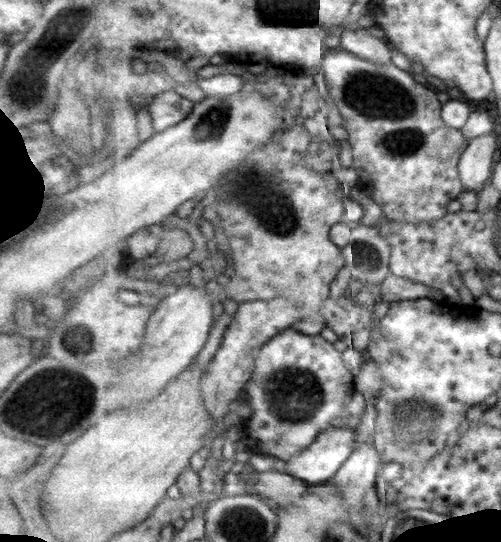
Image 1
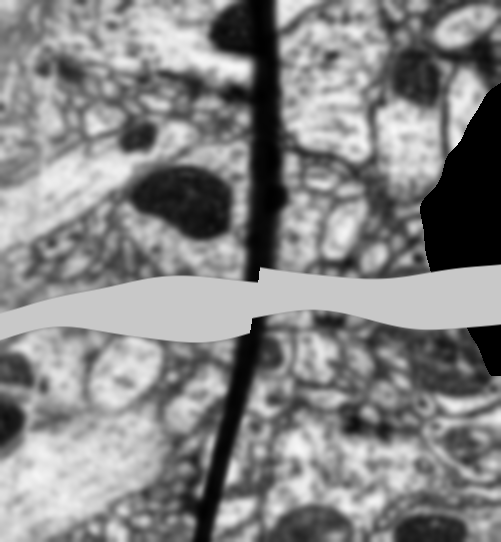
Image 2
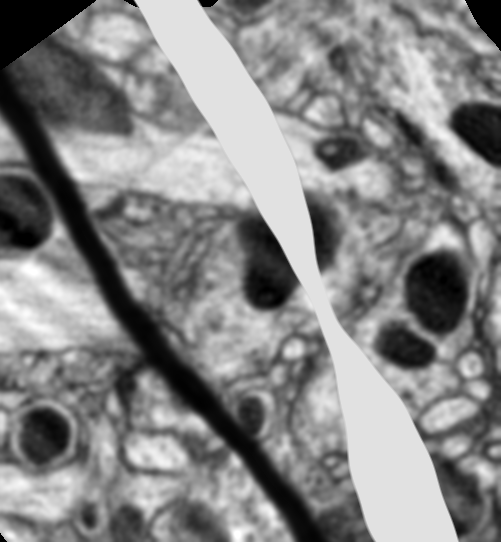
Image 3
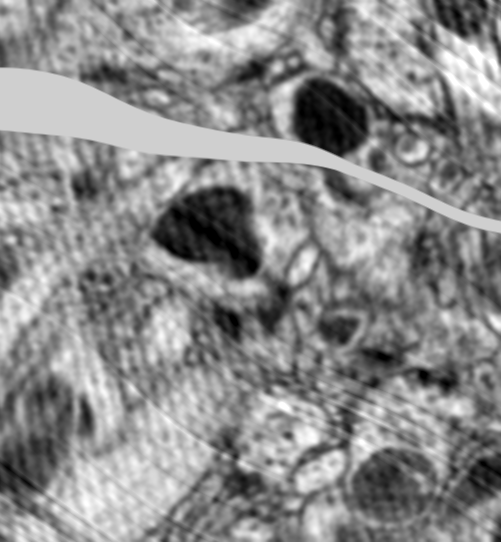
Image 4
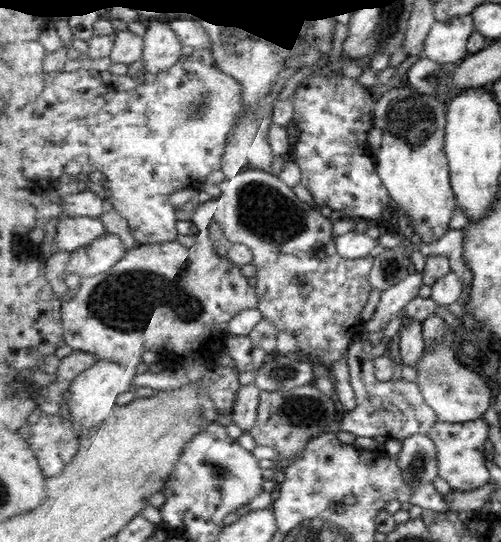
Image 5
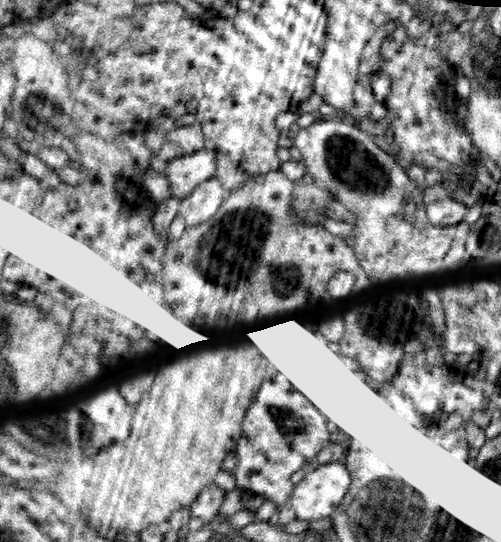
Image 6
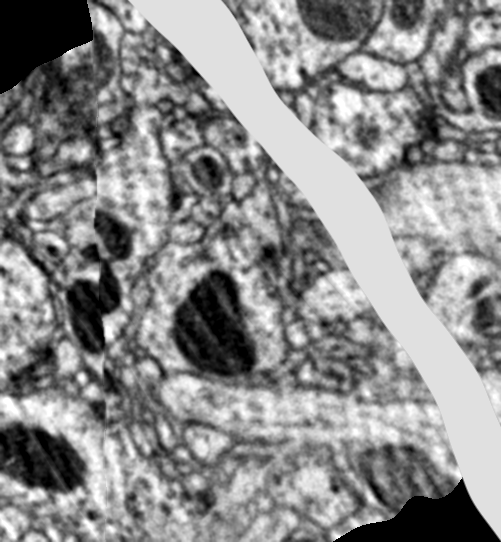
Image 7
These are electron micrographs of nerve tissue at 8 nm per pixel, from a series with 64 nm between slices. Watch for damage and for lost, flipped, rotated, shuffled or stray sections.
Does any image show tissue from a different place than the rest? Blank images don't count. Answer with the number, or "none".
none

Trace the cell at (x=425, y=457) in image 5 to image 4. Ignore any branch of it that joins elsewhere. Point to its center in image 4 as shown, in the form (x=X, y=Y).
(x=488, y=385)

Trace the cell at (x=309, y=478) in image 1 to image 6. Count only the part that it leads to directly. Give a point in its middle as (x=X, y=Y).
(x=319, y=495)

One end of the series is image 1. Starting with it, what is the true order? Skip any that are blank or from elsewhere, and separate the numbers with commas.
1, 3, 2, 7, 4, 5, 6

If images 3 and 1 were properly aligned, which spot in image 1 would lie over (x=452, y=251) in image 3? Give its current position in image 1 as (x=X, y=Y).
(x=352, y=68)

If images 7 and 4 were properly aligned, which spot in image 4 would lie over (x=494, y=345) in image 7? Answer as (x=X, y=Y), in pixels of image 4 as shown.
(x=30, y=374)

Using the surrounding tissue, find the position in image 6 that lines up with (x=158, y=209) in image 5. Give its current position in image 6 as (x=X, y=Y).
(x=260, y=137)

